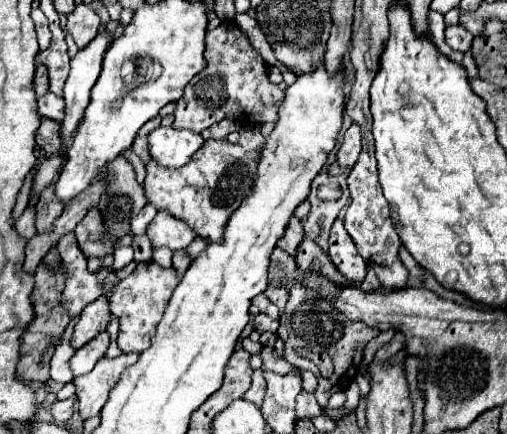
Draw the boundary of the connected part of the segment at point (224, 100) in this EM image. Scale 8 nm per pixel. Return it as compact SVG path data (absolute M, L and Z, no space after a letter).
M221 22L215 30L207 32L207 68L201 70L187 86L185 86L185 94L183 98L177 102L175 106L175 128L187 128L193 132L203 132L205 128L213 126L215 122L221 122L225 118L231 120L243 120L249 124L265 124L265 122L275 122L279 116L279 106L283 102L285 92L269 82L269 70L267 70L267 62L261 58L261 54L251 46L247 34L243 34L239 30L239 26L235 22Z

